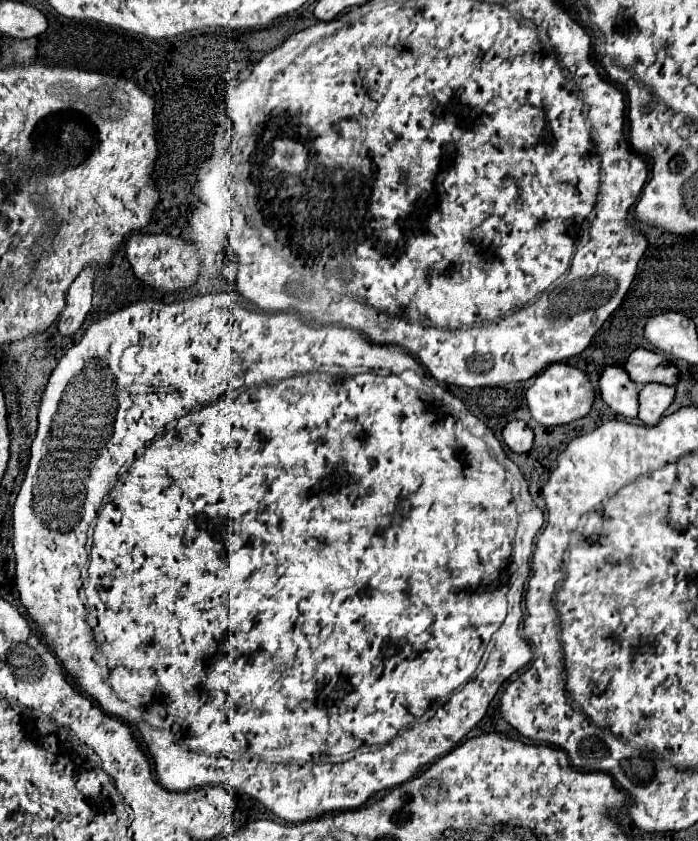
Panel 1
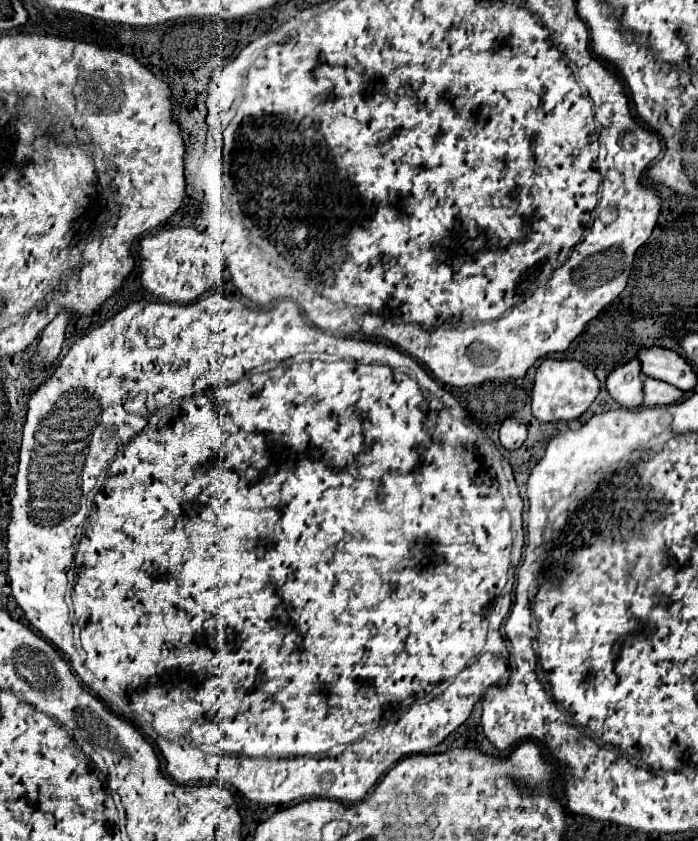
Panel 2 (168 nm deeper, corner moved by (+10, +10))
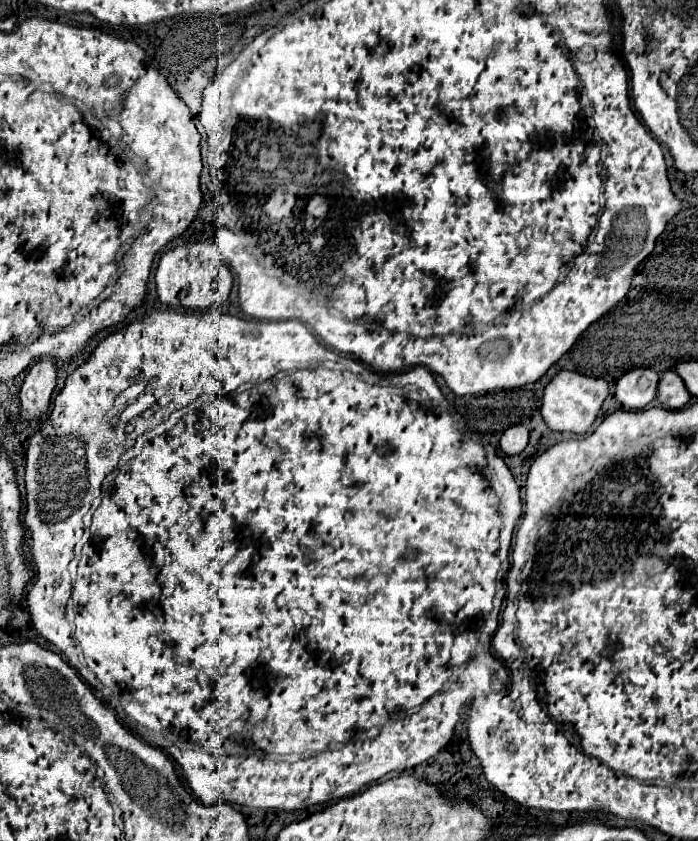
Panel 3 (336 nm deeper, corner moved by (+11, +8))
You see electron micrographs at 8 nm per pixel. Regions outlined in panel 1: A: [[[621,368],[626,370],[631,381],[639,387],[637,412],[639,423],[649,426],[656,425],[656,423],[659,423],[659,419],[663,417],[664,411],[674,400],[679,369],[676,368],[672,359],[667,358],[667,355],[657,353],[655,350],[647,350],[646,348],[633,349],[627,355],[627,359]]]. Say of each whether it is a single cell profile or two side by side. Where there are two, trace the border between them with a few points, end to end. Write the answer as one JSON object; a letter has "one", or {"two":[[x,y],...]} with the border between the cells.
{"A":{"two":[[674,386],[660,382],[647,382],[639,387]]}}

